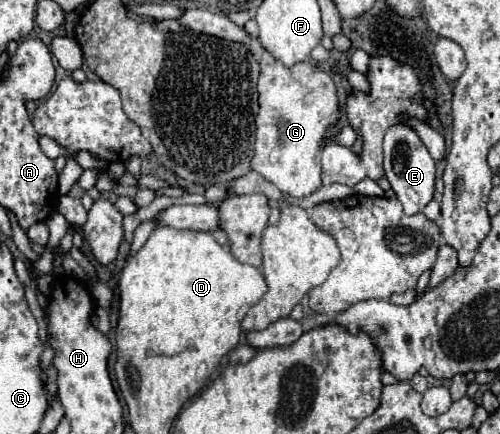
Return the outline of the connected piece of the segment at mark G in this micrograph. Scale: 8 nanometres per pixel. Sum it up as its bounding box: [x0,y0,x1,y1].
[251,51,341,199]

